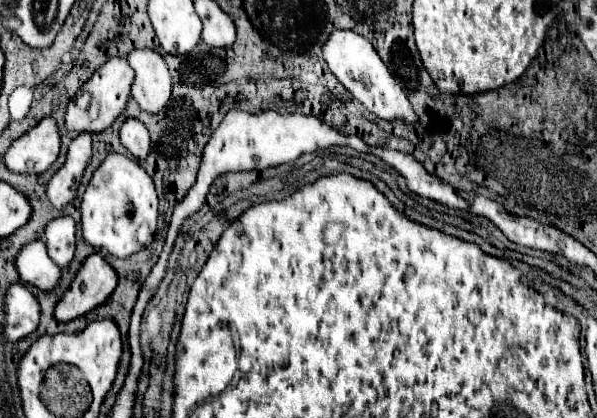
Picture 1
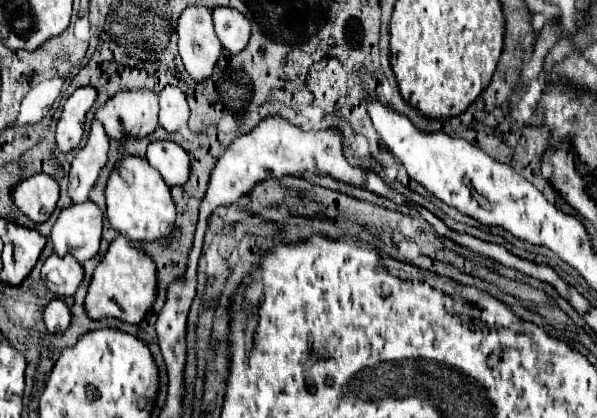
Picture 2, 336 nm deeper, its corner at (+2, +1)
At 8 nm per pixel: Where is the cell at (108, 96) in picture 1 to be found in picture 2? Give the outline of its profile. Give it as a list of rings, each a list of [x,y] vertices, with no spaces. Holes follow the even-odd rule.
[[[149,88],[119,90],[95,112],[109,138],[145,138],[157,128],[157,94]]]

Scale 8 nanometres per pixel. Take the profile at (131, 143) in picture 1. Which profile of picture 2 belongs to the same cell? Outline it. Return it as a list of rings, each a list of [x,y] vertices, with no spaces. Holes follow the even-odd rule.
[[[153,140],[147,148],[147,160],[169,186],[181,186],[187,180],[189,158],[175,142]]]

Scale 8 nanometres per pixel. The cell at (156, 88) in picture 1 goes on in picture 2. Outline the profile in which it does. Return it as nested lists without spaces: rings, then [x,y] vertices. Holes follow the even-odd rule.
[[[167,84],[159,94],[159,126],[167,132],[177,132],[181,126],[187,124],[189,106],[185,94],[179,86]]]

